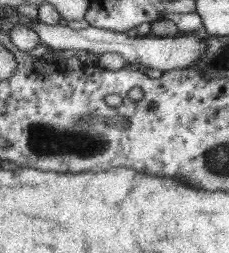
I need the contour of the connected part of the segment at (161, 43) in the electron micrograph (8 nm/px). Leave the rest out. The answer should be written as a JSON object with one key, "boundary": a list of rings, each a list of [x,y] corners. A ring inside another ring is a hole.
{"boundary":[[[38,18],[23,19],[19,24],[24,22],[39,34],[40,43],[45,43],[51,50],[67,52],[70,49],[81,49],[81,51],[84,49],[99,55],[117,52],[122,55],[127,66],[137,67],[139,65],[140,67],[160,70],[161,72],[190,68],[193,62],[200,60],[206,46],[206,43],[204,43],[205,37],[199,38],[199,36],[195,35],[161,38],[151,35],[129,35],[128,33],[115,32],[91,25],[87,28],[75,30],[61,24],[47,25],[42,21],[38,21]]]}

